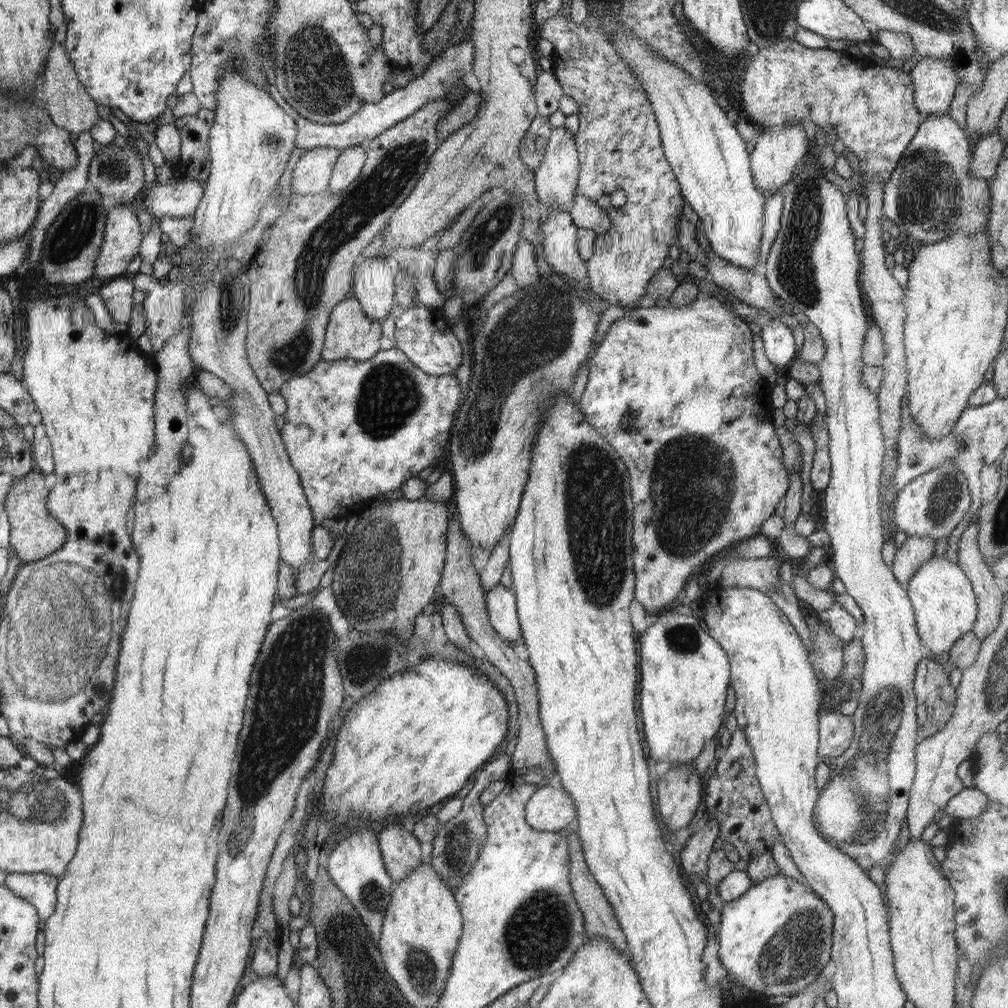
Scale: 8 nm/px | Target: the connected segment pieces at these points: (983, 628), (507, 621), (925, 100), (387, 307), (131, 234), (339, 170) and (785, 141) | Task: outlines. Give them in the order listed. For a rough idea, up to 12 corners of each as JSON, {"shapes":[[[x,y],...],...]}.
{"shapes":[[[978,516],[960,538],[957,564],[977,596],[972,632],[982,642],[998,629],[1006,594],[977,543]],[[499,584],[486,592],[493,631],[521,640],[515,594]],[[920,59],[909,74],[924,118],[949,112],[958,76]],[[381,255],[354,271],[352,296],[369,320],[384,322],[396,288]],[[134,208],[107,212],[94,278],[120,277],[142,242]],[[363,145],[342,150],[329,190],[340,192],[358,180],[366,162]],[[800,122],[760,132],[750,168],[766,196],[792,180],[808,152]]]}

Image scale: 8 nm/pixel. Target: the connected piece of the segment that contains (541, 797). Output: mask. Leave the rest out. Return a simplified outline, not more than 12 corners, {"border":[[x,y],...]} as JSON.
{"border":[[545,784],[526,803],[532,828],[575,825],[566,789]]}

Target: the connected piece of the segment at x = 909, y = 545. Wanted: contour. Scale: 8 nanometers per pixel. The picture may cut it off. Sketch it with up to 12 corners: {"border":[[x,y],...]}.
{"border":[[908,537],[896,550],[892,573],[906,586],[935,556],[936,540]]}

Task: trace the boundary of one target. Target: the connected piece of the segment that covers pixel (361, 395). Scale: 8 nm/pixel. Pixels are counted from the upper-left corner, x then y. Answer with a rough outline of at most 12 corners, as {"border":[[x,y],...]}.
{"border":[[396,347],[286,382],[318,525],[446,454],[462,398]]}

